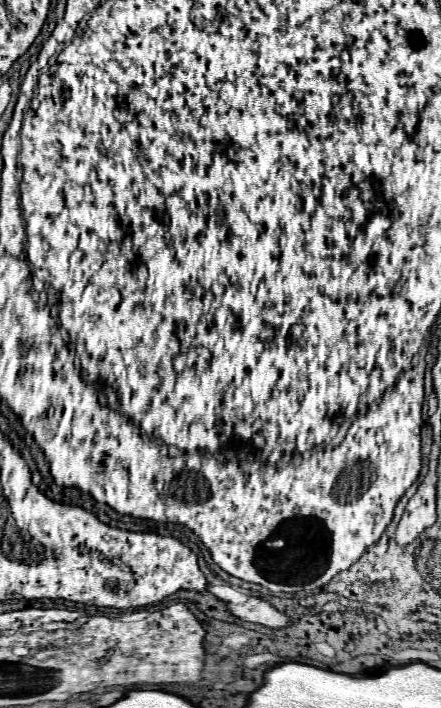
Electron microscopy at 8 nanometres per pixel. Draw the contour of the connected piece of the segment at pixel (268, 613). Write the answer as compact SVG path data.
M249 597L245 605L229 605L229 611L239 619L261 623L271 629L281 629L281 627L289 625L289 617L279 613L273 605L269 605L261 597Z

